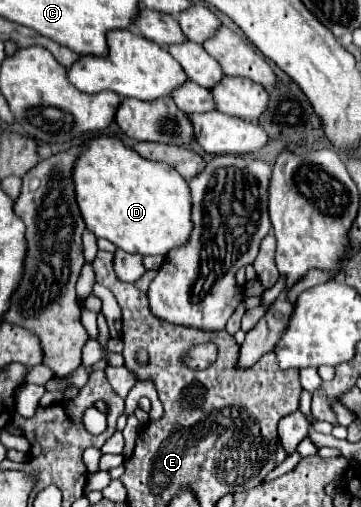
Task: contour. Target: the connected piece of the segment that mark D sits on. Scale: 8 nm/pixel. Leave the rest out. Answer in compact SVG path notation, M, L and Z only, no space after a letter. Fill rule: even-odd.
M98 137L88 141L86 151L80 153L74 167L76 201L84 217L86 229L96 237L112 241L118 249L138 255L162 255L166 257L170 249L182 247L190 239L192 231L192 197L188 183L166 163L154 163L142 159L130 147L116 137Z

